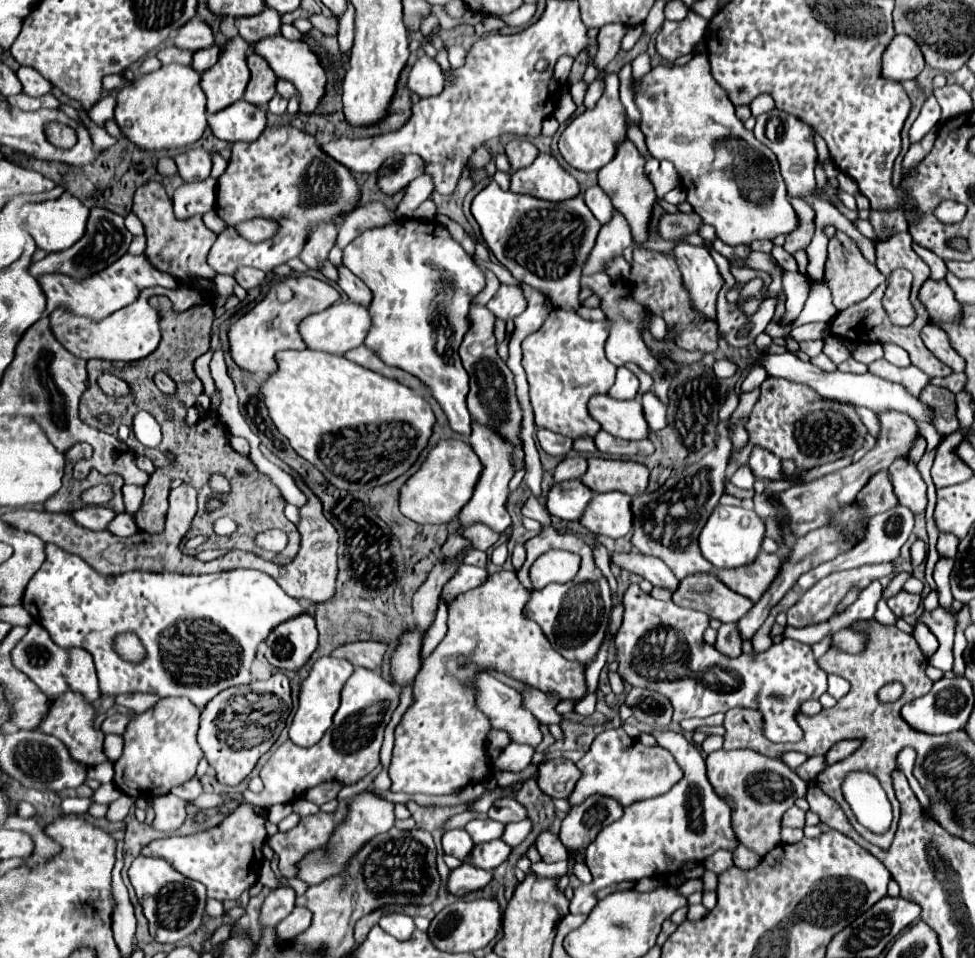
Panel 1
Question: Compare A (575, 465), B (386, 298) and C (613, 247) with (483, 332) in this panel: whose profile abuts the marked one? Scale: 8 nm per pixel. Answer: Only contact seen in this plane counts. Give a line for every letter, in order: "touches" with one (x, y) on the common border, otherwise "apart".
A: apart
B: touches (462, 363)
C: apart

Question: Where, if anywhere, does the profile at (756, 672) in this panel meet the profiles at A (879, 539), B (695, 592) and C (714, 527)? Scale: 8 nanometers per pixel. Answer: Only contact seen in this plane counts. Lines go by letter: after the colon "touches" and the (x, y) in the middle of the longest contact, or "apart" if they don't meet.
A: touches (762, 652)
B: touches (691, 608)
C: apart

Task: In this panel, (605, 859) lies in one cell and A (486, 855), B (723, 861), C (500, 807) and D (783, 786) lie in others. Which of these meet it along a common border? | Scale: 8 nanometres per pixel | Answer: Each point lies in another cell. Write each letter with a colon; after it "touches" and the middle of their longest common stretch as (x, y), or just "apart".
A: apart
B: touches (715, 852)
C: apart
D: touches (722, 798)

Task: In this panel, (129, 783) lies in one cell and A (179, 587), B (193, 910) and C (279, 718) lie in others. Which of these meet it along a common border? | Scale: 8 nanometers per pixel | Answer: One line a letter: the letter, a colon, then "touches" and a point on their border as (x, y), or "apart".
A: touches (183, 696)
B: apart
C: touches (198, 730)

